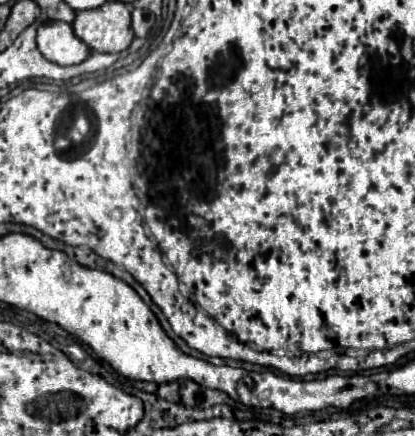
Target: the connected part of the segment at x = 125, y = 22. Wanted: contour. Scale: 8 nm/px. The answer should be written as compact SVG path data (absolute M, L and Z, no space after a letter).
M105 2L95 10L77 12L73 32L95 52L123 52L133 42L131 6L123 2Z

